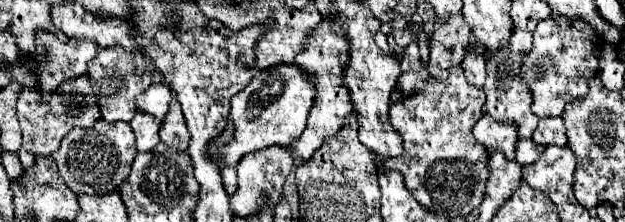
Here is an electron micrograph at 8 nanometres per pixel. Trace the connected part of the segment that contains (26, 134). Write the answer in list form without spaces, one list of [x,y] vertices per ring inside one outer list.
[[[81,74],[77,78],[69,78],[63,82],[53,94],[51,102],[45,102],[41,98],[41,88],[35,86],[33,90],[23,88],[21,98],[17,102],[17,118],[23,130],[23,148],[35,156],[47,156],[57,150],[63,136],[73,130],[77,124],[79,128],[89,128],[95,122],[101,120],[101,114],[97,112],[97,94],[93,94],[89,74]]]

